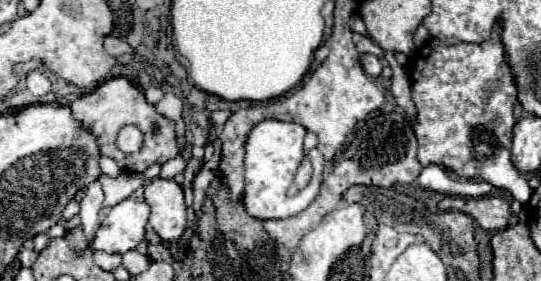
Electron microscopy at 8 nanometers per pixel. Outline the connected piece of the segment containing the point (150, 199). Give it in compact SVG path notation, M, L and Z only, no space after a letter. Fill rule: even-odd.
M152 179L144 185L144 201L150 207L148 223L162 241L176 241L186 229L186 205L182 187L174 179Z

